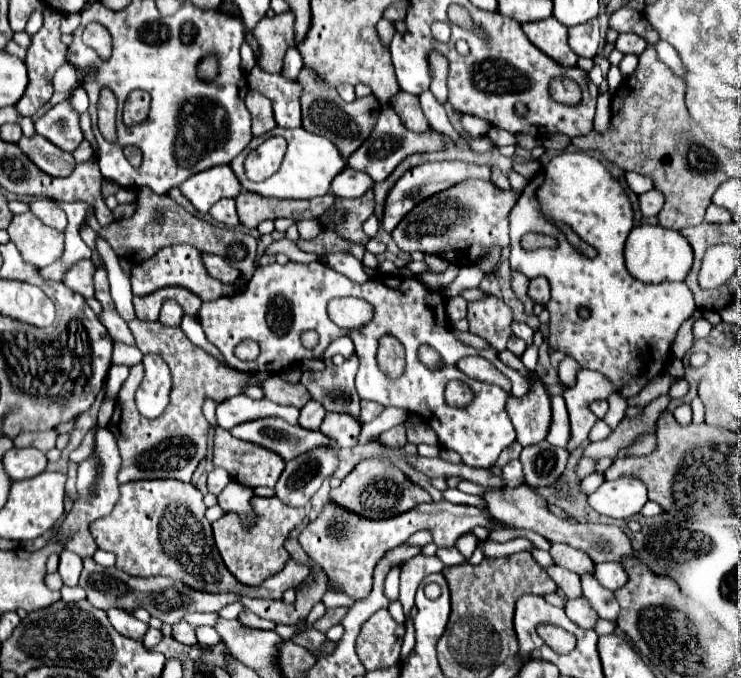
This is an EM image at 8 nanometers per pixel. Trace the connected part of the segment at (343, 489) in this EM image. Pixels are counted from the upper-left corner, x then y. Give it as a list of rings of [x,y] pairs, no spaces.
[[[364,459],[342,481],[338,489],[330,491],[330,501],[356,515],[364,515],[366,519],[390,519],[392,515],[402,515],[404,511],[410,511],[418,503],[430,503],[432,497],[422,487],[408,481],[394,465],[380,459]]]

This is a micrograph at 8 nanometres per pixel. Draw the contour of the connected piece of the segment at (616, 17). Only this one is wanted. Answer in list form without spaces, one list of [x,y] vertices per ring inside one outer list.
[[[630,7],[618,9],[610,17],[610,27],[614,27],[618,33],[624,33],[624,31],[626,33],[636,33],[638,37],[646,39],[648,43],[658,41],[658,33],[656,33],[656,29],[652,25],[648,25],[648,19],[642,13],[630,9]]]

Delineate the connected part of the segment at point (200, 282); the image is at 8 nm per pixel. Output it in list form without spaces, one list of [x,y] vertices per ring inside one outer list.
[[[190,245],[164,247],[152,259],[146,259],[146,263],[132,263],[130,281],[132,281],[132,293],[134,295],[148,295],[148,293],[154,293],[162,287],[186,287],[192,293],[196,293],[202,301],[214,301],[220,297],[230,297],[230,295],[242,293],[248,285],[246,279],[240,279],[234,285],[224,285],[224,283],[212,279],[200,263],[200,251],[196,251]]]

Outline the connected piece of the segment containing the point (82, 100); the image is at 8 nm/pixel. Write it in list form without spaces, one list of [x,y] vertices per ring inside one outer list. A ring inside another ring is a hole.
[[[78,87],[78,89],[72,93],[72,105],[74,105],[74,109],[76,109],[78,113],[84,113],[84,111],[88,109],[88,93],[86,93],[82,87]]]

